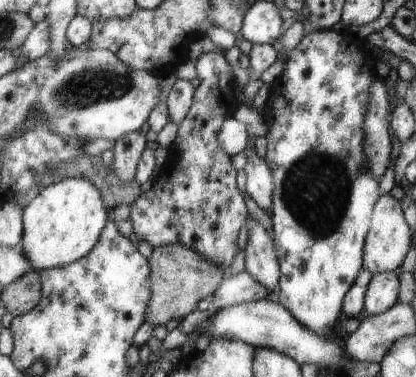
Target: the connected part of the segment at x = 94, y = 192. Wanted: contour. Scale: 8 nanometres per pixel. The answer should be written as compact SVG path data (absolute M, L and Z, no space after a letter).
M65 178L40 189L40 194L25 207L19 247L37 271L64 267L93 250L108 221L109 210L100 189L85 178Z

